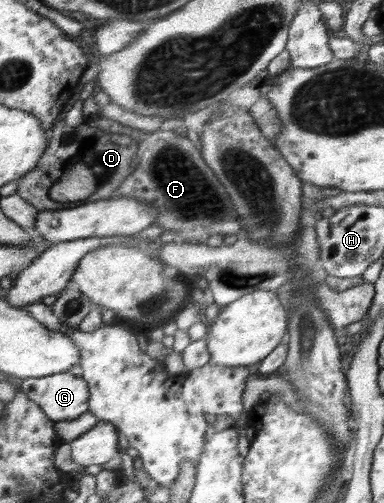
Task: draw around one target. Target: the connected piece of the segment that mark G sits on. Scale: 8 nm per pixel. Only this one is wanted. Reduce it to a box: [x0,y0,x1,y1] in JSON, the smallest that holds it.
[20,372,89,421]

